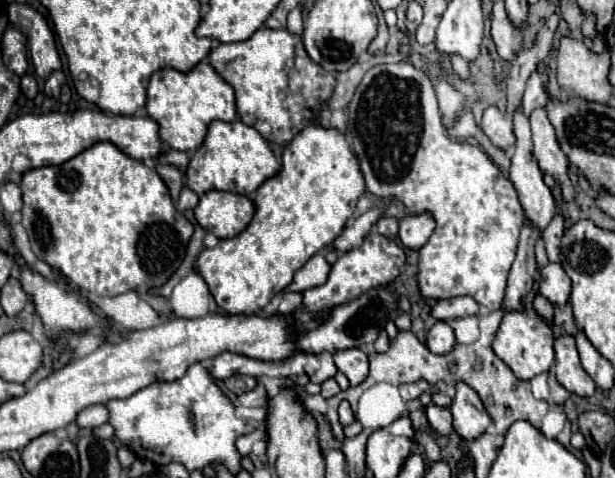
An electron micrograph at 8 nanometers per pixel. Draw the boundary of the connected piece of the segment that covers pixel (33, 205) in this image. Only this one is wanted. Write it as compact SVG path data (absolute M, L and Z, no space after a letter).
M112 142L94 144L92 148L84 150L82 154L74 156L72 160L68 160L68 162L64 162L60 166L34 168L34 170L24 172L22 174L22 182L20 182L20 190L22 190L22 200L24 200L22 224L24 224L26 232L28 232L28 238L30 238L30 244L32 244L32 252L36 254L36 258L40 258L46 264L50 264L52 268L60 270L80 290L86 290L86 292L96 294L96 296L118 296L118 294L128 292L128 290L138 290L140 286L146 286L148 290L160 288L176 272L176 268L180 266L180 262L182 262L182 258L186 254L188 240L190 240L190 236L194 232L194 226L184 218L184 214L180 214L174 208L174 202L172 202L172 198L168 194L168 188L160 180L160 176L154 170L150 170L144 162L132 160L128 154L120 152L120 148L116 148Z

